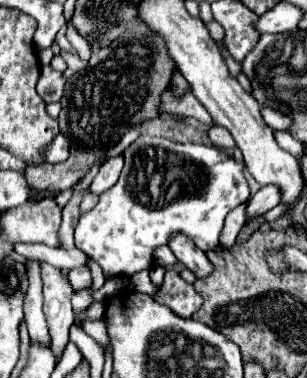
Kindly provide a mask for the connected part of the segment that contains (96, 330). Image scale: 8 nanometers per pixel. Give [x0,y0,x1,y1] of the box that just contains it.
[82,319,110,351]

